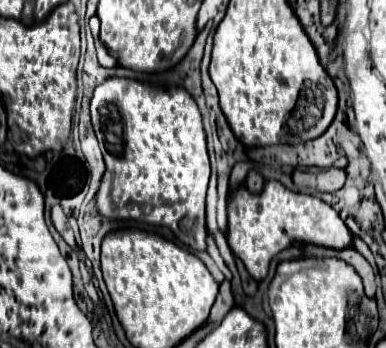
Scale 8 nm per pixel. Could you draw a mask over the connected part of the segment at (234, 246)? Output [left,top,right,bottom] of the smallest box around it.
[228,182,354,282]

